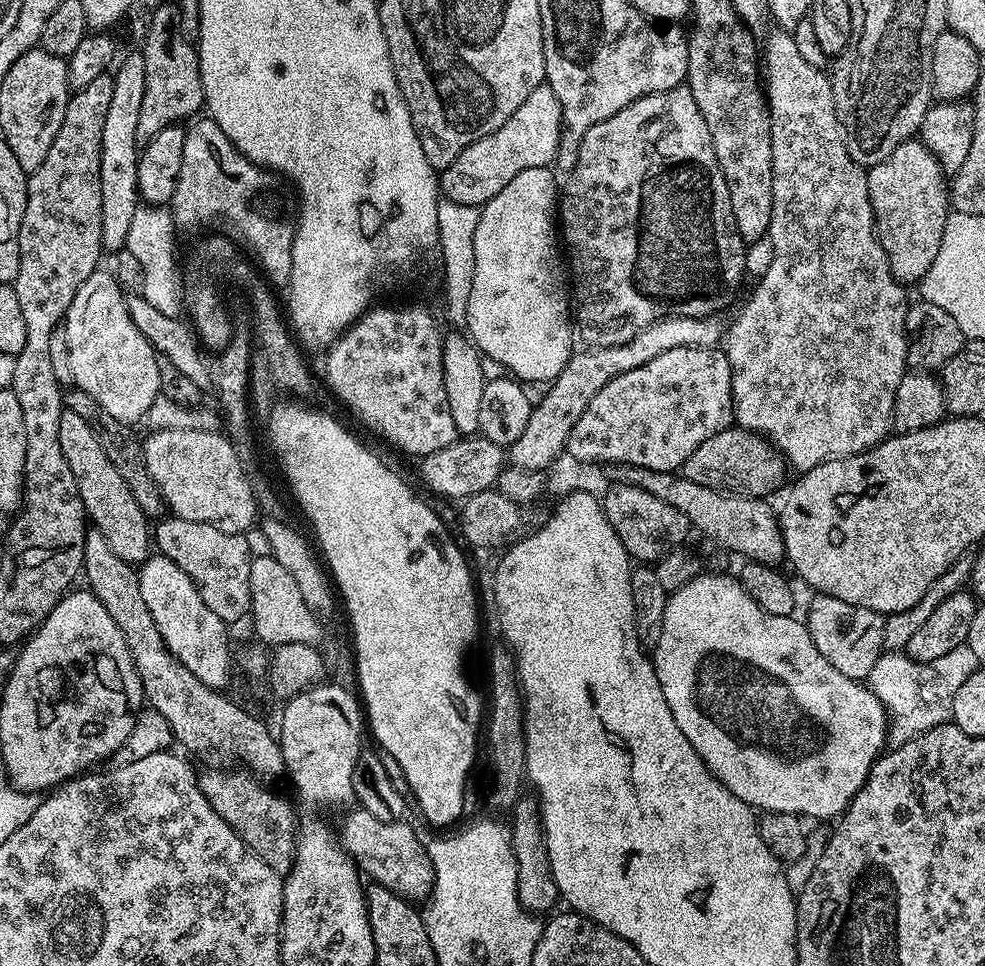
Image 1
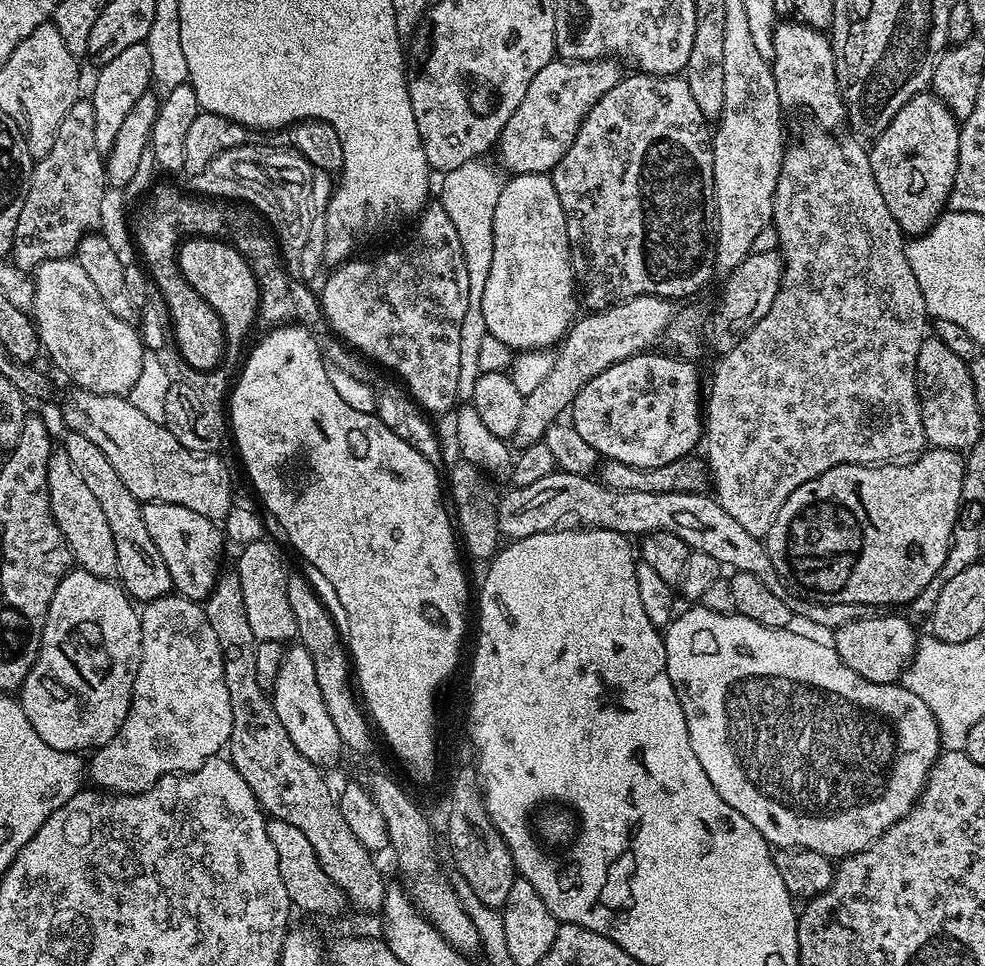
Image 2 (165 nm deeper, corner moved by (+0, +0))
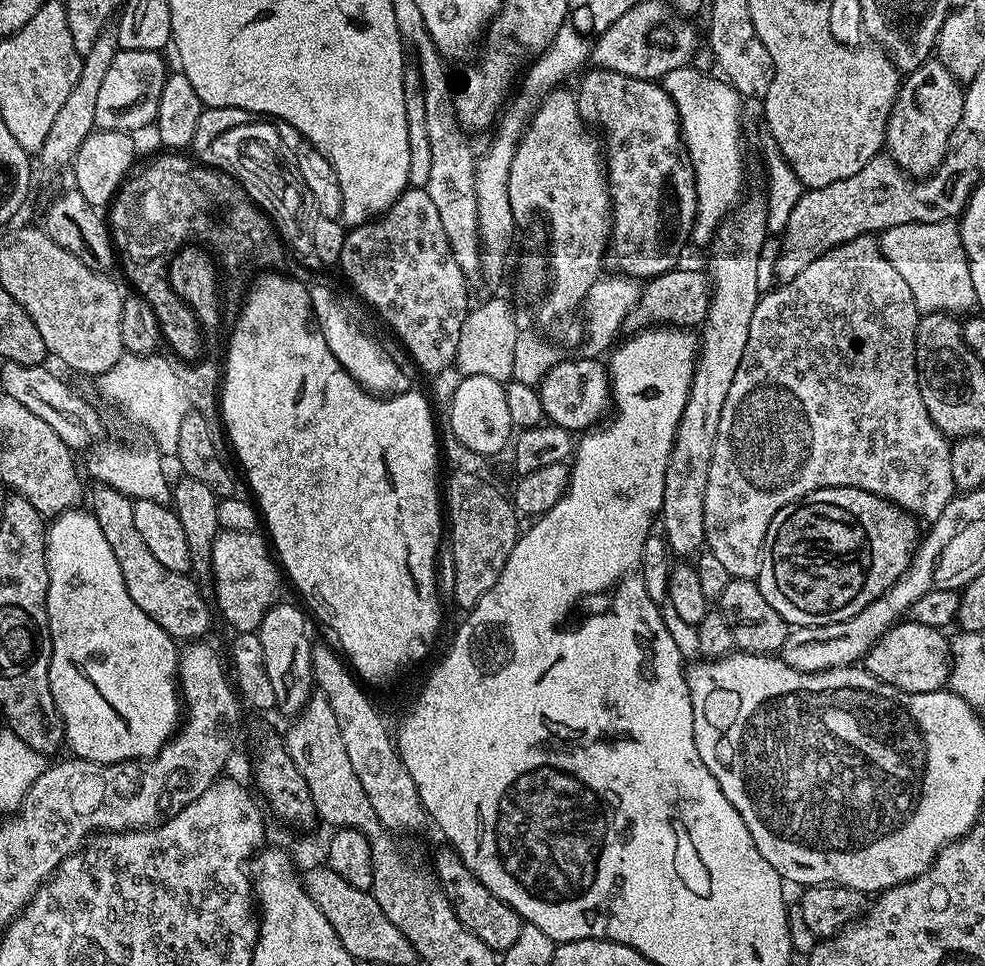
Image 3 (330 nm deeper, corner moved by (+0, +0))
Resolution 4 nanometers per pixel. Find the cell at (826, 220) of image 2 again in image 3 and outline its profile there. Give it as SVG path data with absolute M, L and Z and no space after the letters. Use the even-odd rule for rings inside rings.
M872 234L859 236L850 242L831 248L826 254L822 254L822 258L810 262L810 266L806 266L806 270L802 270L802 274L798 274L798 278L794 278L794 282L780 284L776 286L773 292L765 291L761 295L760 301L754 306L754 318L750 318L750 334L746 338L746 350L742 354L742 362L738 362L738 374L734 374L734 382L730 386L730 394L726 394L726 406L722 406L722 418L718 418L718 434L714 442L714 454L710 458L710 474L706 478L706 498L704 499L704 542L707 551L712 552L714 558L719 558L722 566L726 566L728 573L735 579L755 580L760 575L760 557L764 551L766 530L770 526L774 514L778 514L778 510L782 510L782 506L793 504L795 500L801 500L806 494L810 494L814 490L822 490L823 488L857 488L858 490L866 490L870 494L882 497L883 500L897 504L905 512L919 518L921 521L924 519L925 522L936 520L938 514L942 514L942 510L946 510L946 506L952 501L953 496L957 495L958 491L951 473L952 444L949 437L943 436L938 430L938 426L934 426L934 422L926 410L926 402L922 402L922 394L920 393L920 379L916 373L916 327L921 315L922 313L916 309L914 294L910 294L910 286L903 280L902 274L898 274L898 270L894 270L894 266L890 266L890 262L882 254L879 239Z

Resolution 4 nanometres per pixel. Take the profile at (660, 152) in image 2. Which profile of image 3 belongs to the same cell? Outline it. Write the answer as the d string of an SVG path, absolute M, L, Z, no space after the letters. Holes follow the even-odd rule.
M593 67L583 73L584 81L576 96L580 117L589 126L600 124L604 131L608 191L612 193L612 235L607 259L617 273L633 278L651 278L677 267L684 243L689 243L696 224L696 175L684 146L680 115L663 83L639 80L610 68Z

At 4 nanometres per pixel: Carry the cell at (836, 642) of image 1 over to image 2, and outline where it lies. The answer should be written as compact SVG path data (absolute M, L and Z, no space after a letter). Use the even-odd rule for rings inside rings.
M874 614L870 618L858 618L858 622L846 622L846 626L835 629L834 647L838 658L854 670L854 674L862 674L875 684L895 684L904 675L912 656L916 653L918 632L915 632L913 621L907 615L880 616Z

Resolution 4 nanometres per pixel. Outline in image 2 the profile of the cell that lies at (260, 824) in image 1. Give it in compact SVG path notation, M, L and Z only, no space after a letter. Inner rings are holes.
M268 820L270 842L274 842L274 850L278 850L278 874L282 874L282 883L286 885L286 894L290 902L297 909L304 912L313 912L316 916L336 916L346 901L342 890L330 882L326 870L318 862L318 854L314 854L314 846L306 839L306 834L298 830L298 826L290 826L290 822Z

